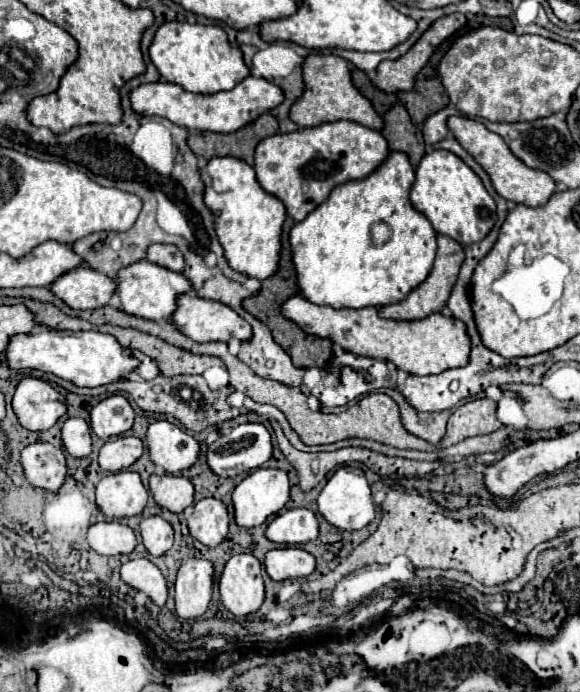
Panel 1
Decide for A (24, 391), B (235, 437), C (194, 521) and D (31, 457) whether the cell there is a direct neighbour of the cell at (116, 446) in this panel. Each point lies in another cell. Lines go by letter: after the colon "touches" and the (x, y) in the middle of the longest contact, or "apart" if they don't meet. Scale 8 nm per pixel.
A: apart
B: apart
C: apart
D: apart

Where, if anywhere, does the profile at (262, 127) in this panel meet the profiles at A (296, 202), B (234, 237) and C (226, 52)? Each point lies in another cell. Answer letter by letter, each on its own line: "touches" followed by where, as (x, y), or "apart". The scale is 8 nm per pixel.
A: touches (257, 145)
B: touches (230, 156)
C: apart

